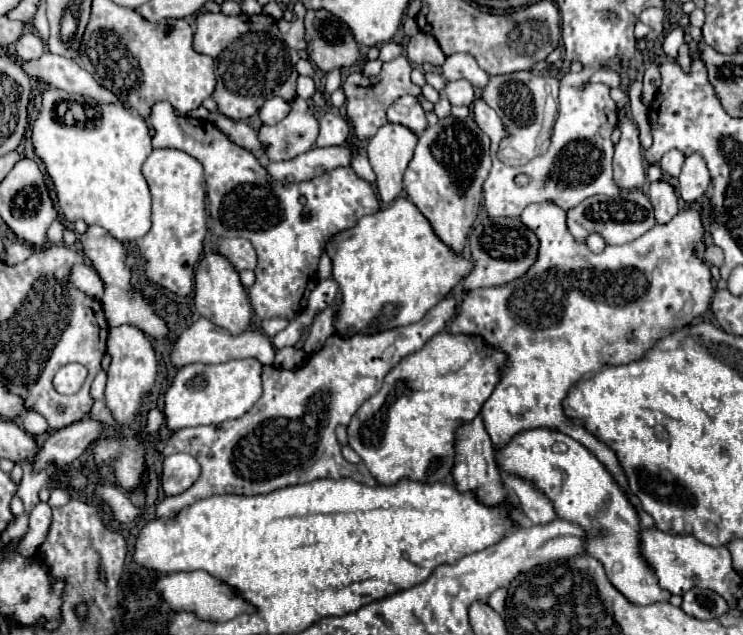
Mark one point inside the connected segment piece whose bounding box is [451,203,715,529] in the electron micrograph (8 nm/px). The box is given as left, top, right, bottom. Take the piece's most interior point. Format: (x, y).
(572, 312)

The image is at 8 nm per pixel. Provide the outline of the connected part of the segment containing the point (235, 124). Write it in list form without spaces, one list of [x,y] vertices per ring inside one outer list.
[[[209,113],[209,121],[215,123],[231,141],[235,141],[237,145],[241,145],[243,149],[249,149],[249,151],[261,151],[263,145],[261,141],[257,139],[257,133],[243,121],[233,121],[221,113]]]

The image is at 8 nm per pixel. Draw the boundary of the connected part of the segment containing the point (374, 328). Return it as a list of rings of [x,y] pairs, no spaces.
[[[395,199],[391,205],[379,209],[375,215],[361,217],[357,225],[333,235],[325,247],[333,269],[331,277],[337,281],[341,291],[339,309],[335,313],[335,335],[353,337],[353,335],[373,335],[385,329],[395,329],[411,325],[423,319],[423,315],[437,305],[455,283],[473,269],[469,259],[455,255],[447,245],[443,245],[433,233],[429,221],[409,199]]]

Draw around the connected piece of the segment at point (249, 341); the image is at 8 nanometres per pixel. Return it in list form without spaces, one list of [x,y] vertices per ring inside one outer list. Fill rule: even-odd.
[[[199,317],[195,323],[191,323],[173,343],[171,343],[171,363],[173,367],[181,369],[185,365],[191,363],[203,363],[203,365],[217,365],[229,359],[243,359],[243,357],[253,357],[257,361],[261,361],[263,365],[271,365],[273,357],[275,357],[275,349],[273,343],[267,335],[263,335],[261,331],[257,331],[255,327],[247,329],[245,333],[233,337],[229,335],[225,329],[213,325],[209,319]]]

